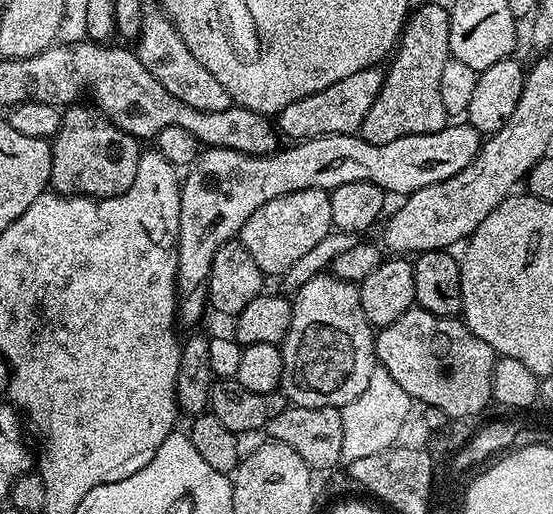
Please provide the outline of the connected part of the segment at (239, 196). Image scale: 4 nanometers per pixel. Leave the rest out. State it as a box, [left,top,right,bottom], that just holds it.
[177,123,481,325]

